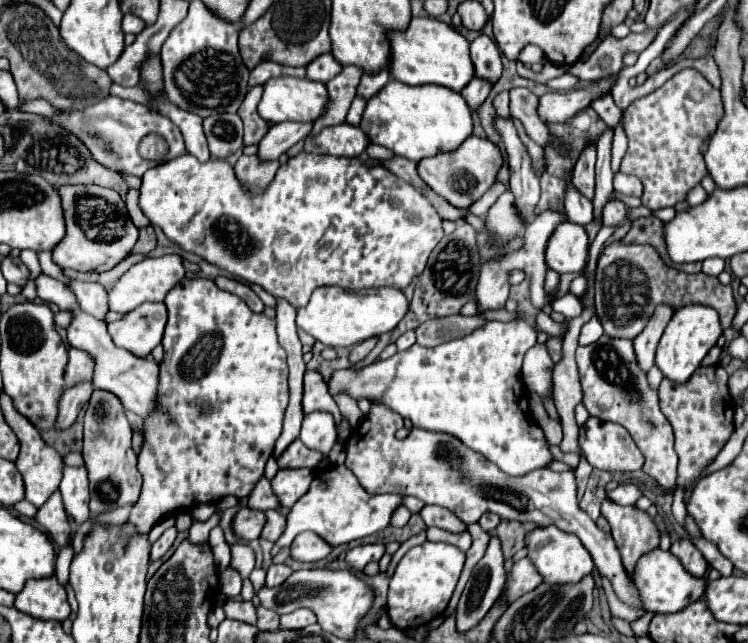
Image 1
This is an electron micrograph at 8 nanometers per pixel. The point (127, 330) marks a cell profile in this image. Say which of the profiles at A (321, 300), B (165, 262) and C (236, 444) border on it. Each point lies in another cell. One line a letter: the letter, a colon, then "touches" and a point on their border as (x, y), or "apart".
A: apart
B: touches (143, 303)
C: touches (166, 322)

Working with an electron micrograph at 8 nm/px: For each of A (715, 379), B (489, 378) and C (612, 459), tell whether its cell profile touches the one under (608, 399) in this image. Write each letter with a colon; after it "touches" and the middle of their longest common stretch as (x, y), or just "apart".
A: touches (673, 435)
B: apart
C: touches (628, 433)

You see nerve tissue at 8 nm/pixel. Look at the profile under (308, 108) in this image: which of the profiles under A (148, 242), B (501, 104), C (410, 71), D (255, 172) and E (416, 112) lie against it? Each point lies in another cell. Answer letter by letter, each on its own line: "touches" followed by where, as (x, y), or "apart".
A: apart
B: apart
C: apart
D: apart
E: apart

